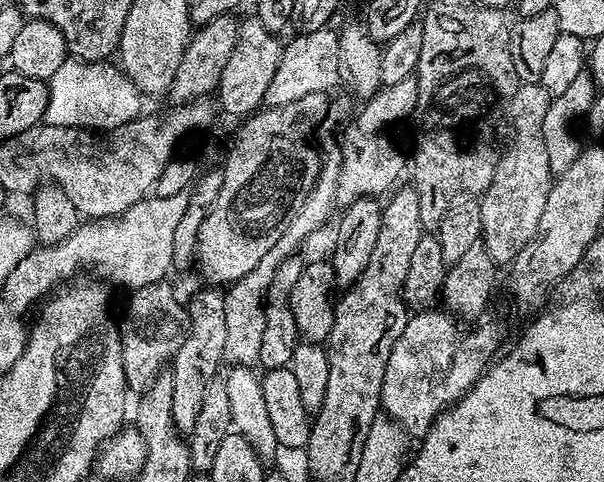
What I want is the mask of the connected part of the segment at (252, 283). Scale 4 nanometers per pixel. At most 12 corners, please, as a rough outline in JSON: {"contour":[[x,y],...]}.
{"contour":[[337,143],[278,244],[224,290],[229,363],[255,367],[270,280],[337,209]]}

